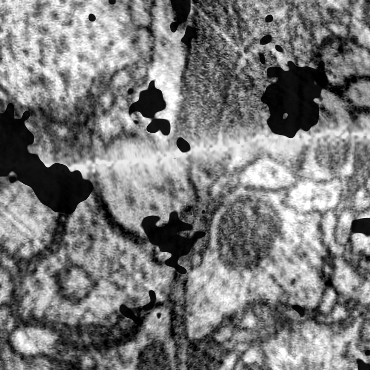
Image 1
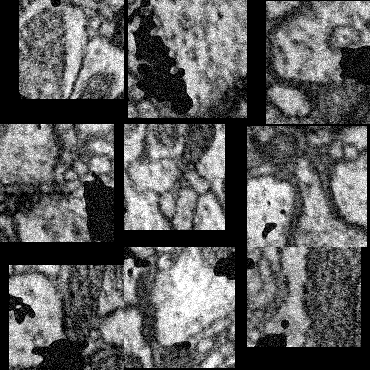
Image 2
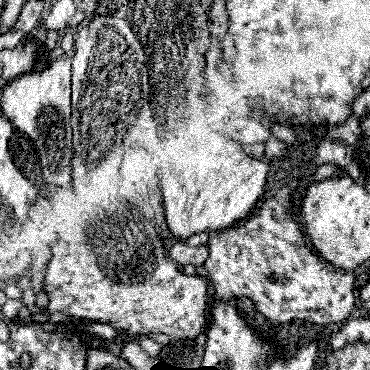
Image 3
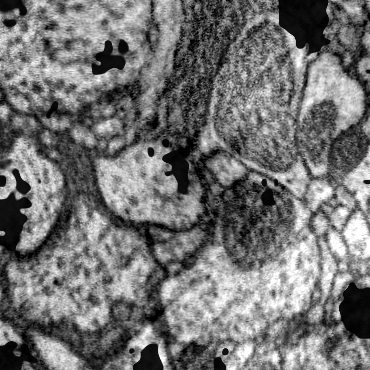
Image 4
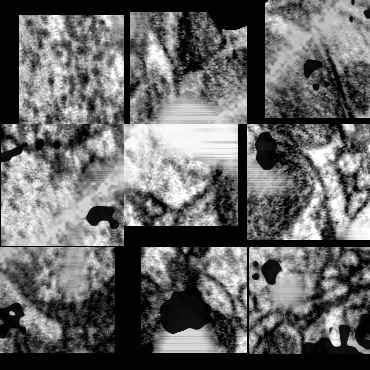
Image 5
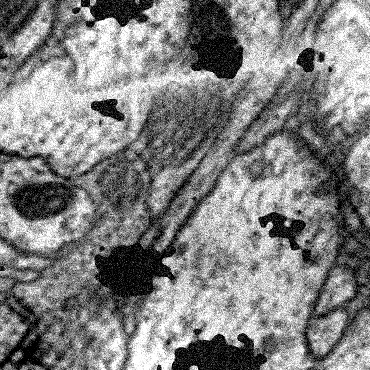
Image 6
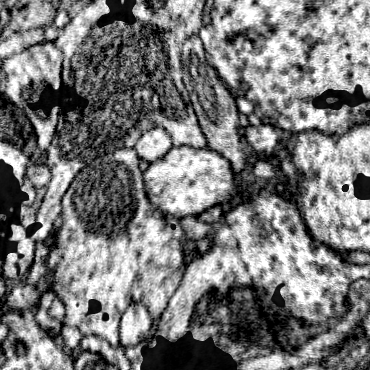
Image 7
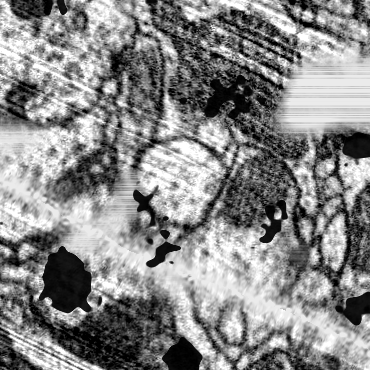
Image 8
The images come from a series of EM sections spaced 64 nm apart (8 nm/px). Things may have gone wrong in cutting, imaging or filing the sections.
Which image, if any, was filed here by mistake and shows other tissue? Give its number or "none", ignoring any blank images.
6

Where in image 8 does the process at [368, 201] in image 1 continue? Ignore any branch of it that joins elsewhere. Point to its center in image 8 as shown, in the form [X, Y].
[332, 188]

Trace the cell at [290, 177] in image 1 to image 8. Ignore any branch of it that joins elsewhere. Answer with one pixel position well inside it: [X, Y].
[216, 135]

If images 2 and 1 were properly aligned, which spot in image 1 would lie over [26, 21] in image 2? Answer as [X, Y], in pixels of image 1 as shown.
[245, 56]

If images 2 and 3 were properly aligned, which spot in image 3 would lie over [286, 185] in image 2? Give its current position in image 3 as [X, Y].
[318, 194]

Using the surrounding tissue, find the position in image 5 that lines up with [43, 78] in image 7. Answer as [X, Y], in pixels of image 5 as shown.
[349, 55]

